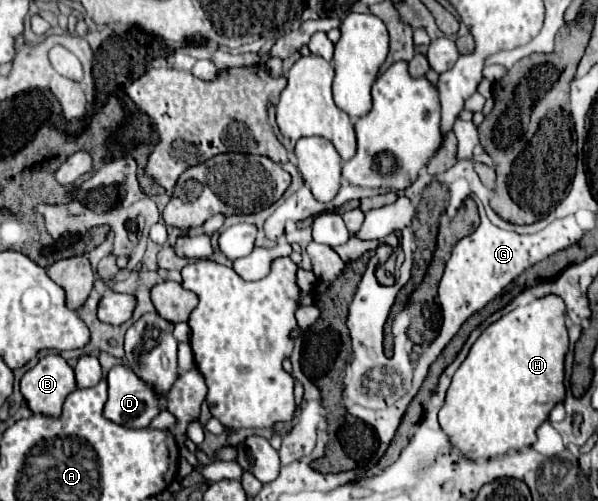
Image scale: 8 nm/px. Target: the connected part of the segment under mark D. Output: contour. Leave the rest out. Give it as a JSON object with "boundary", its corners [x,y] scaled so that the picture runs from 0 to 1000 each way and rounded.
{"boundary":[[[192,729],[182,741],[179,760],[182,760],[182,796],[179,796],[176,828],[179,836],[199,848],[222,852],[222,856],[246,852],[256,840],[256,832],[263,832],[279,812],[279,792],[259,780],[253,768],[246,768],[236,752],[229,752],[216,729]]]}

